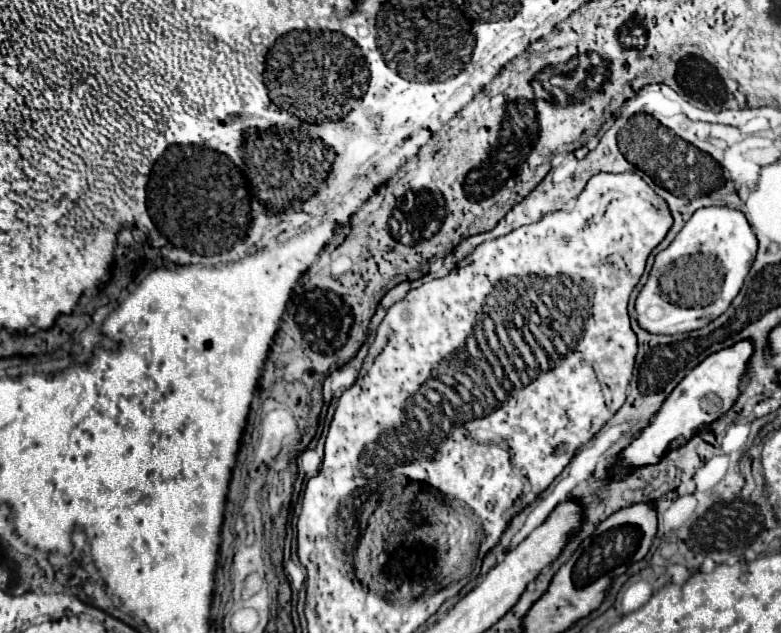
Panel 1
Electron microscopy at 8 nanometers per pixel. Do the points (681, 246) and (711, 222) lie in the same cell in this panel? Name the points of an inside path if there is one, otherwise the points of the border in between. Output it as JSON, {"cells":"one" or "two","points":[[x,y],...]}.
{"cells":"one","points":[[693,229]]}

